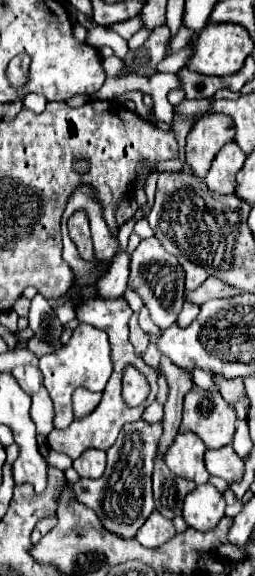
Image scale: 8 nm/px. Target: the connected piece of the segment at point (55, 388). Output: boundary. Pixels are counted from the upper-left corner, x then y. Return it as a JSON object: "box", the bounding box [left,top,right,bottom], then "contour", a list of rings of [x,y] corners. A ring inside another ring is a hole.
{"box":[39,323,113,429],"contour":[[[79,323],[77,329],[73,331],[69,343],[63,349],[59,349],[57,353],[51,353],[51,355],[43,355],[39,359],[39,369],[45,377],[43,383],[53,399],[53,407],[55,407],[53,425],[55,425],[55,429],[65,429],[75,419],[73,409],[71,409],[73,391],[77,387],[85,387],[89,391],[103,391],[113,373],[109,339],[107,339],[105,331],[101,331],[93,325],[87,325],[87,323]]]}

